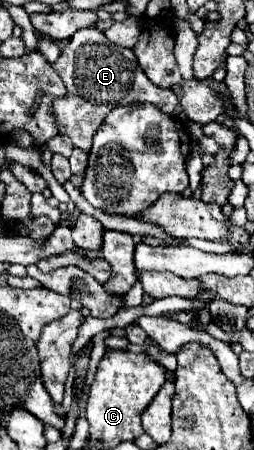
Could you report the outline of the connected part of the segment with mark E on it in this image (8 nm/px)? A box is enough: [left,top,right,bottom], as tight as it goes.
[51,28,177,152]

